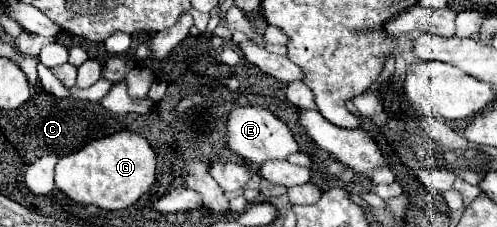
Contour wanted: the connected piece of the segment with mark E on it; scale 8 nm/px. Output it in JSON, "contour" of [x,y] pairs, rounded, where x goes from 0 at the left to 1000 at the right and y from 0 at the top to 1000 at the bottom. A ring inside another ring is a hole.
{"contour":[[[493,467],[493,476],[477,476],[461,502],[457,529],[457,643],[489,687],[493,705],[505,705],[509,722],[525,722],[529,705],[573,705],[581,678],[598,670],[602,643],[590,608],[590,590],[581,581],[577,546],[565,537],[557,511],[549,511],[541,485],[533,476],[517,476],[517,467]]]}

